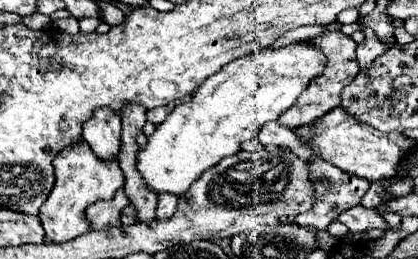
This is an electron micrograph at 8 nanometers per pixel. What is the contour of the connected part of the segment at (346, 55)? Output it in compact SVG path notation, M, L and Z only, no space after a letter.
M325 31L323 35L317 35L311 39L325 55L327 55L327 69L321 77L317 77L315 81L311 81L311 85L305 89L305 93L295 101L295 105L291 109L287 109L281 117L279 117L279 123L287 125L287 127L293 127L293 125L307 125L307 123L313 123L317 117L325 115L329 109L335 109L339 107L339 101L341 101L341 91L345 85L349 85L353 81L353 77L359 73L359 67L357 67L357 59L355 59L355 47L357 43L343 35L341 31Z

